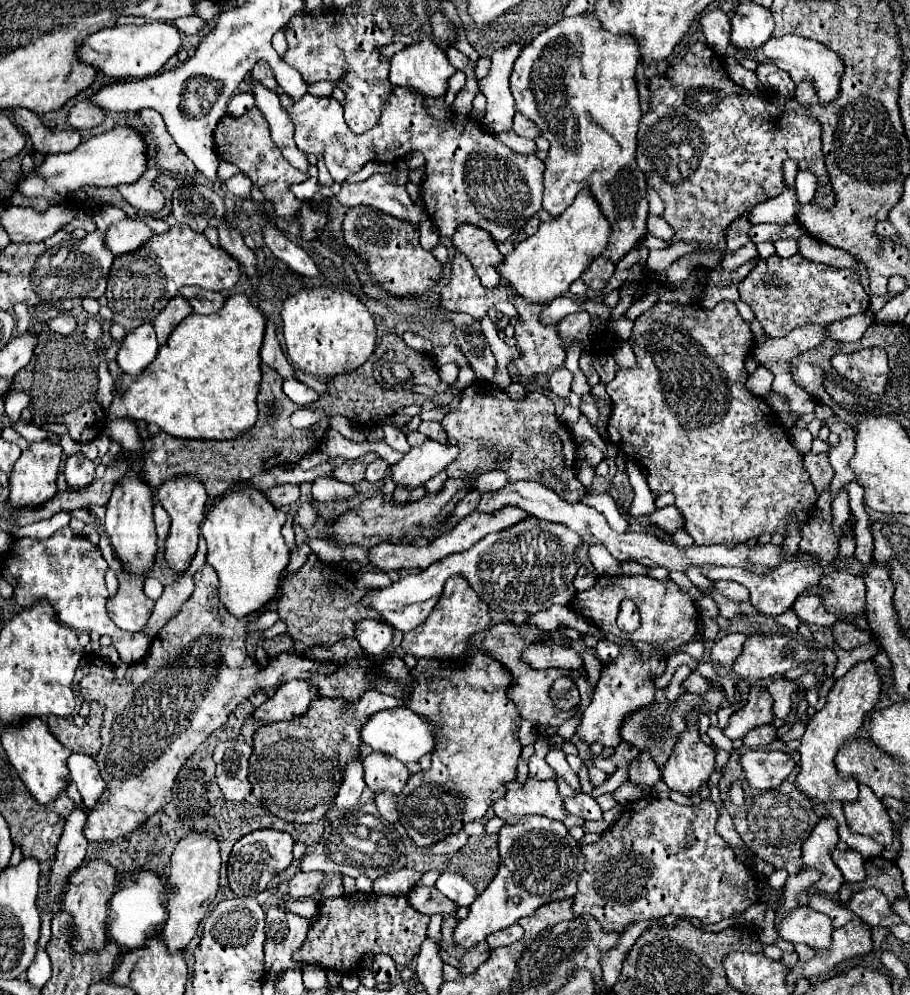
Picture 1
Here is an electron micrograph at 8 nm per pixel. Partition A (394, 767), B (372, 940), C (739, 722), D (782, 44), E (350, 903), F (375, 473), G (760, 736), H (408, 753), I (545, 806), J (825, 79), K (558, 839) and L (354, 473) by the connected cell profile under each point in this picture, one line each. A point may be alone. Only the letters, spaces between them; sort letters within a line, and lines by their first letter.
A
B E
C
D J
F
G
H
I
K
L

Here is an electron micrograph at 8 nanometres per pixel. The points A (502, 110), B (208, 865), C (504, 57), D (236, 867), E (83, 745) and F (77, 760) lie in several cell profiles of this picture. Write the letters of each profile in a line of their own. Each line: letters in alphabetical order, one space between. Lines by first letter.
A C
B
D
E
F

